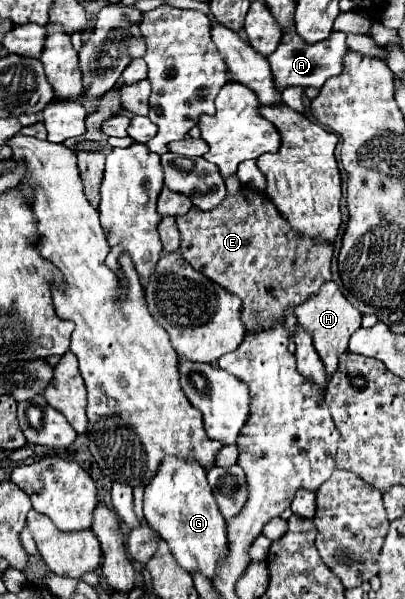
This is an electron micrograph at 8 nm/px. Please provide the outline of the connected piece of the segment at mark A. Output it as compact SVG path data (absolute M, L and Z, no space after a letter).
M291 28L283 36L281 44L277 46L277 50L267 60L271 64L271 72L275 76L277 90L283 90L285 86L301 86L301 88L313 86L313 88L321 88L327 78L341 74L341 70L343 70L343 56L347 52L349 50L345 46L345 36L341 32L333 32L327 40L323 40L323 44L307 44L303 38L299 38L295 28Z

